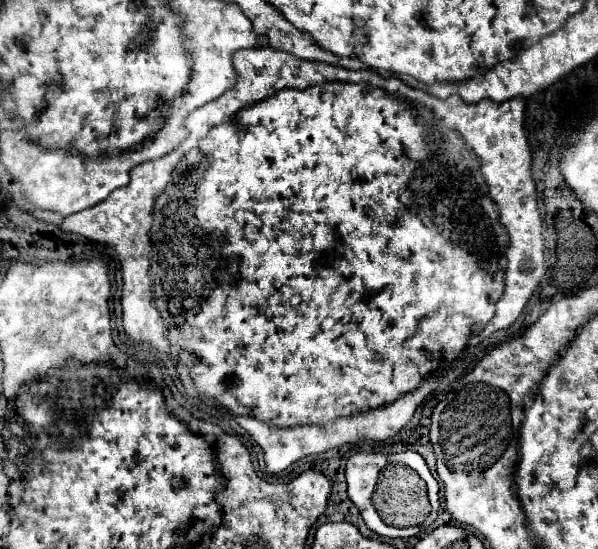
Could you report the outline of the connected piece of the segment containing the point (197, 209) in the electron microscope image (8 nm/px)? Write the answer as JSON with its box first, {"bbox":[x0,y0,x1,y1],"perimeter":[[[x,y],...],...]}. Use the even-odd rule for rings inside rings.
{"bbox":[62,45,546,473],"perimeter":[[[262,45],[262,47],[252,47],[252,49],[244,49],[244,51],[236,51],[234,53],[234,57],[232,57],[232,63],[234,63],[234,69],[236,69],[236,85],[232,87],[232,89],[228,89],[228,91],[224,91],[218,99],[214,99],[214,101],[210,101],[210,103],[206,103],[206,105],[202,105],[200,109],[196,109],[196,111],[192,111],[192,113],[188,113],[188,117],[184,119],[184,127],[186,127],[186,131],[188,131],[188,139],[184,141],[184,147],[188,149],[188,147],[194,147],[208,131],[208,135],[198,143],[198,149],[200,149],[200,161],[194,165],[194,167],[198,167],[198,169],[190,169],[188,165],[182,165],[180,163],[180,167],[176,167],[176,151],[172,151],[172,153],[168,153],[168,155],[164,155],[164,157],[160,157],[160,159],[156,159],[156,161],[146,161],[144,165],[136,165],[136,169],[132,169],[132,173],[130,173],[130,183],[124,187],[124,189],[116,189],[116,193],[112,193],[110,197],[108,197],[108,201],[102,201],[100,205],[96,205],[96,209],[86,209],[84,213],[72,213],[72,217],[64,217],[64,221],[62,221],[62,231],[68,231],[68,233],[78,233],[78,235],[82,235],[82,237],[86,237],[86,239],[90,239],[90,241],[96,241],[96,243],[104,243],[104,245],[110,245],[114,251],[116,251],[116,255],[118,255],[118,259],[120,259],[120,269],[122,269],[122,277],[124,277],[124,291],[122,291],[122,311],[124,311],[124,317],[122,317],[122,321],[124,321],[124,331],[126,331],[126,335],[128,335],[128,339],[132,339],[132,341],[144,341],[144,343],[150,343],[152,347],[156,347],[156,349],[168,349],[170,347],[170,343],[174,345],[174,349],[176,349],[176,353],[178,353],[178,359],[180,359],[180,363],[182,365],[186,365],[188,367],[188,371],[190,371],[190,375],[180,375],[180,379],[182,379],[182,385],[184,385],[184,389],[186,389],[186,393],[190,395],[190,397],[200,397],[200,393],[202,395],[206,395],[206,397],[214,397],[216,401],[220,401],[228,411],[232,411],[235,416],[247,416],[250,417],[238,417],[238,425],[246,431],[246,433],[250,433],[252,435],[252,439],[260,445],[260,449],[264,451],[264,461],[266,461],[266,469],[268,469],[268,473],[280,473],[280,471],[284,471],[284,469],[288,469],[294,461],[298,461],[298,459],[302,459],[302,457],[308,457],[308,455],[316,455],[316,453],[320,453],[320,451],[328,451],[328,449],[332,449],[332,447],[342,447],[342,445],[352,445],[352,443],[358,443],[358,441],[366,441],[366,439],[370,439],[370,441],[386,441],[388,437],[394,437],[412,417],[414,417],[414,411],[420,407],[420,403],[434,391],[434,387],[436,387],[436,381],[426,381],[430,375],[434,375],[438,369],[440,369],[440,363],[442,361],[454,361],[458,355],[460,355],[460,351],[466,347],[466,343],[468,343],[468,339],[472,337],[472,335],[476,335],[476,333],[480,333],[482,329],[484,329],[484,325],[486,325],[486,333],[480,333],[478,337],[480,339],[484,339],[484,337],[488,337],[488,335],[492,335],[494,331],[500,331],[500,329],[508,329],[516,319],[518,319],[518,315],[522,313],[522,309],[526,307],[526,303],[530,301],[530,297],[532,297],[532,293],[536,291],[536,287],[540,285],[540,281],[542,281],[542,277],[544,277],[544,273],[546,273],[546,263],[544,263],[544,237],[542,237],[542,217],[540,217],[540,211],[538,211],[538,201],[536,201],[536,183],[534,183],[534,177],[532,177],[532,157],[530,157],[530,147],[528,147],[528,133],[526,133],[526,129],[524,129],[524,109],[526,109],[526,103],[524,103],[524,97],[514,97],[514,99],[508,99],[508,101],[502,101],[502,103],[496,103],[496,101],[492,101],[492,99],[484,99],[484,101],[478,101],[478,103],[464,103],[460,97],[456,97],[456,95],[452,95],[452,97],[448,97],[448,99],[436,99],[436,97],[432,97],[432,95],[428,95],[426,91],[420,91],[420,89],[412,89],[412,87],[408,87],[406,83],[402,83],[398,77],[382,77],[382,75],[378,75],[378,73],[368,73],[368,83],[364,83],[366,81],[366,71],[370,71],[370,69],[362,69],[362,71],[348,71],[348,69],[344,69],[344,67],[336,67],[336,65],[328,65],[328,63],[316,63],[316,61],[304,61],[304,59],[296,59],[296,57],[292,57],[292,55],[288,55],[288,53],[284,53],[284,51],[274,51],[270,45]],[[392,93],[400,93],[402,97],[408,97],[408,99],[414,99],[414,101],[418,101],[418,103],[424,103],[426,107],[424,107],[424,111],[422,111],[422,107],[418,107],[418,105],[414,105],[414,103],[410,103],[410,101],[406,101],[406,99],[402,99],[402,97],[396,97],[396,95],[392,95]],[[180,311],[184,311],[184,325],[182,327],[174,327],[174,313],[180,313]]]}

